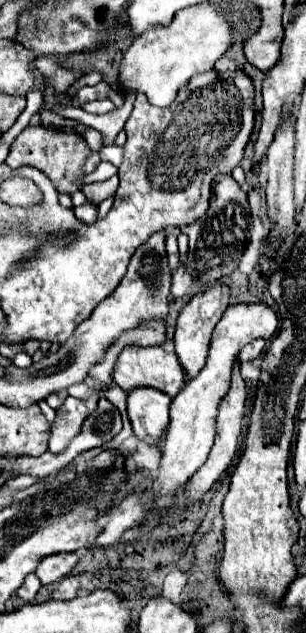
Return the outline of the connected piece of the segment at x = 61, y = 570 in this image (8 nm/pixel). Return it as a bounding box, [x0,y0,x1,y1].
[36,553,78,585]

